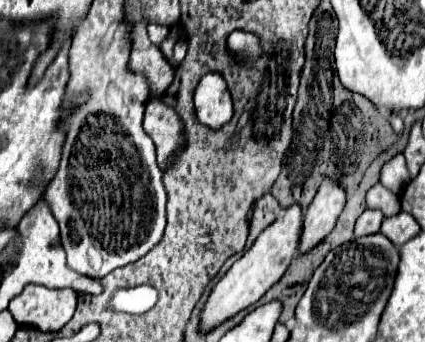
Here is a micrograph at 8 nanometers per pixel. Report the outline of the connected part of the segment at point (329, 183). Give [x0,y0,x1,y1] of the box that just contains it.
[301,178,347,252]

